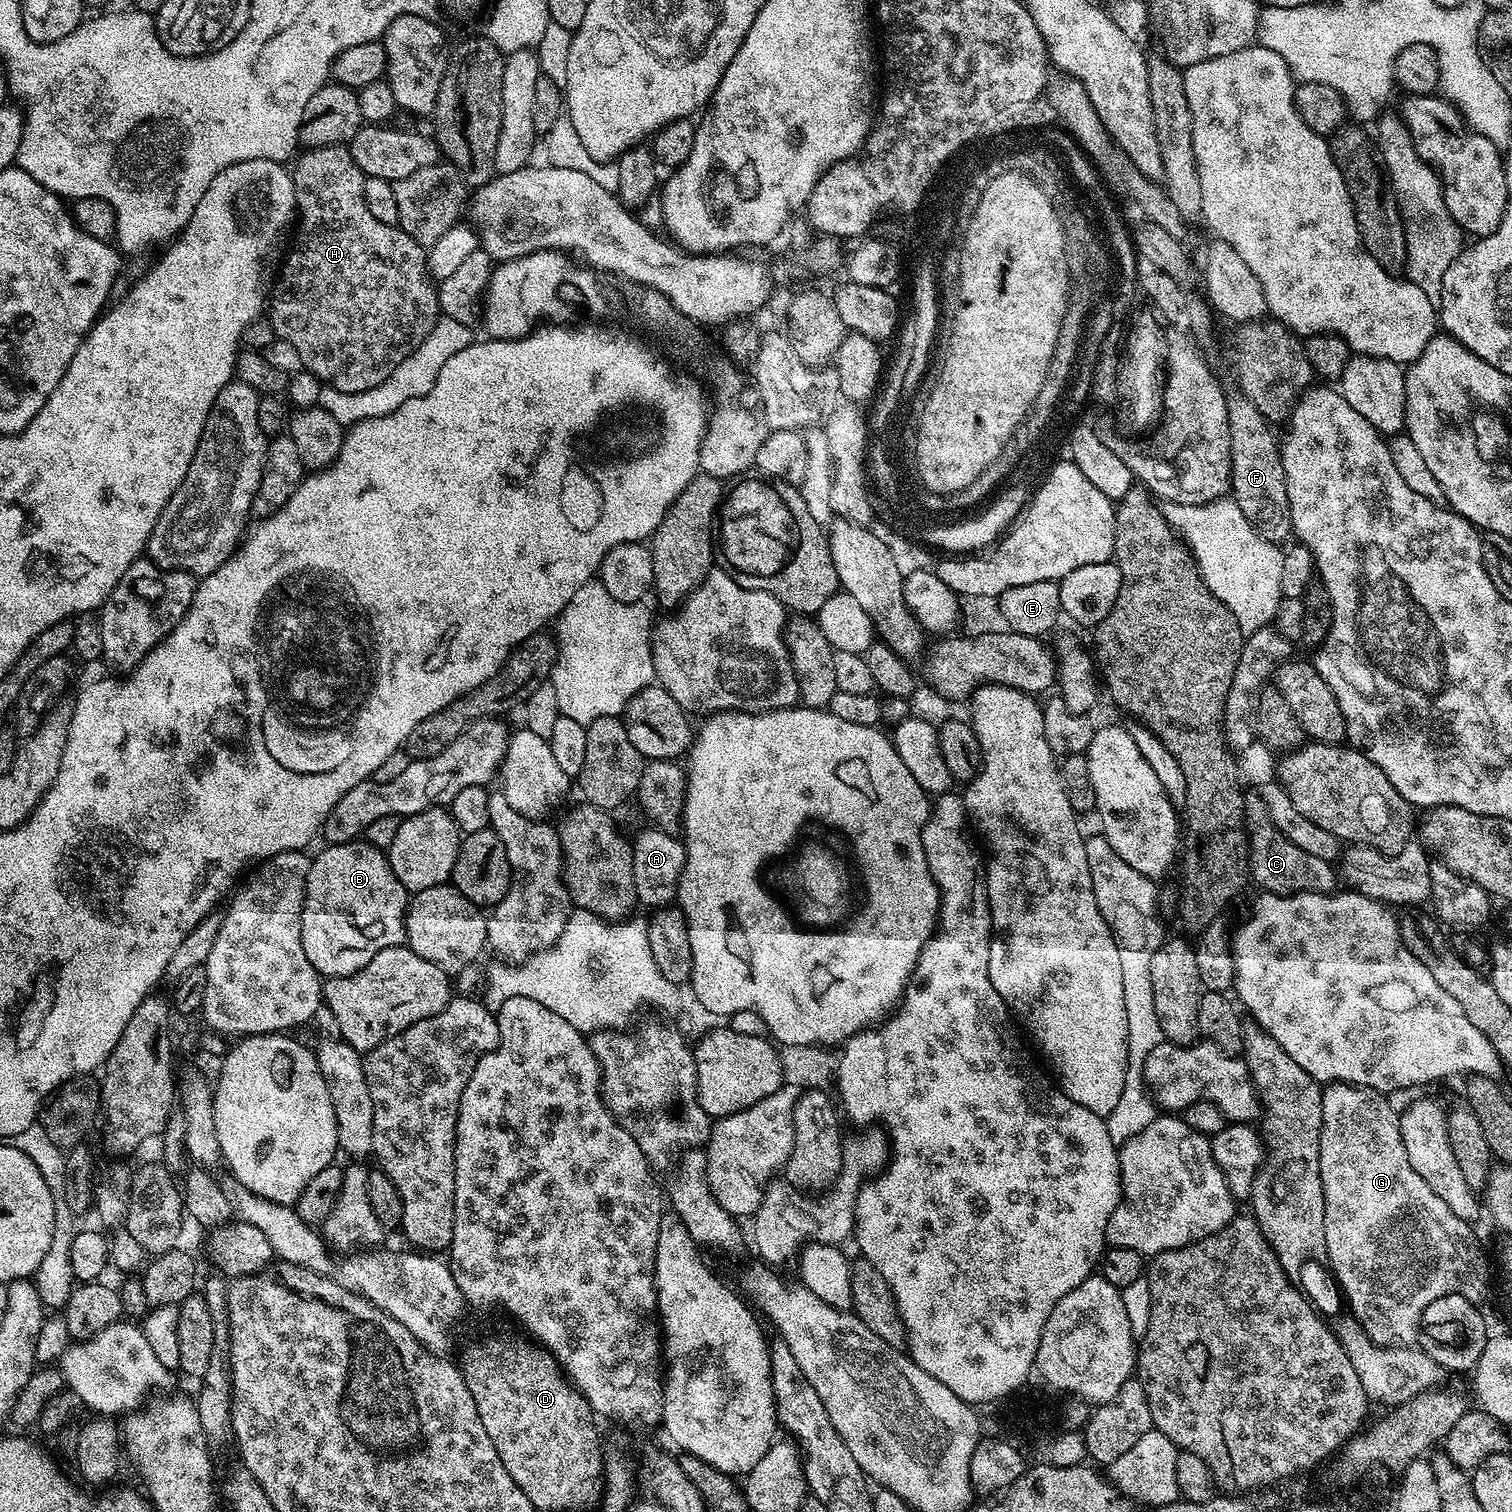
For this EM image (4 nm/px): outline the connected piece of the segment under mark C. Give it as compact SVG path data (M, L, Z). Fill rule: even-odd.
M1247 791L1244 795L1244 822L1249 833L1249 873L1251 879L1258 882L1259 889L1288 895L1292 892L1330 892L1337 887L1338 874L1331 861L1306 854L1278 831L1270 823L1269 811L1257 791Z

